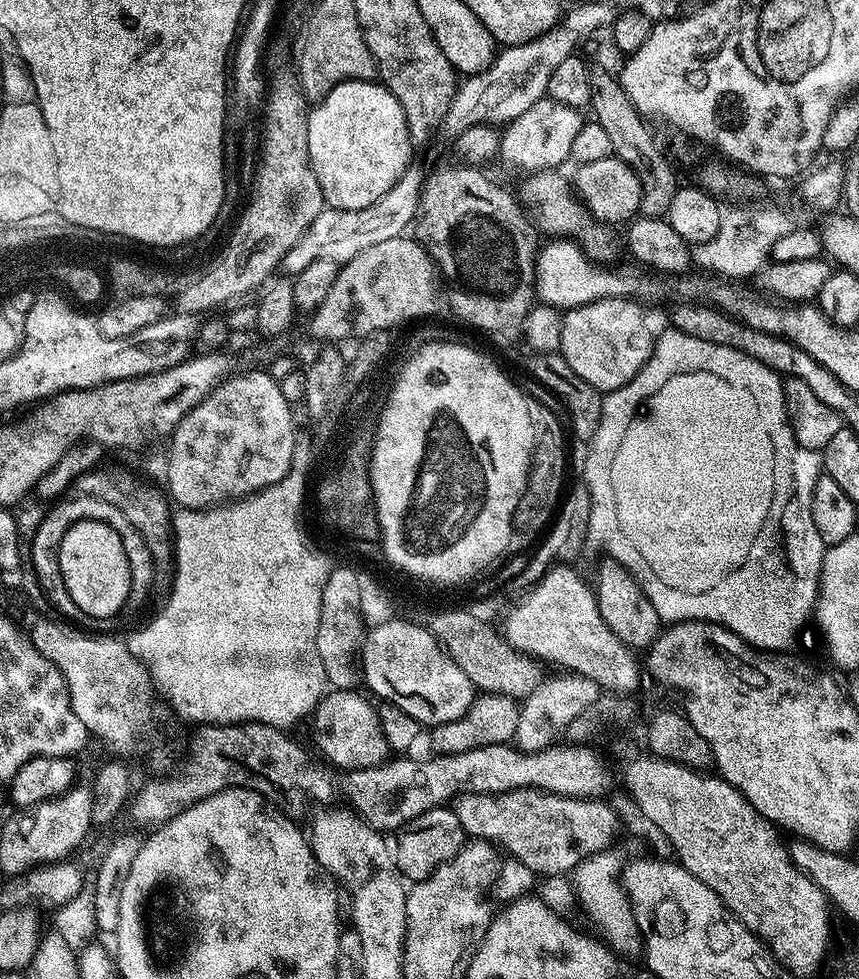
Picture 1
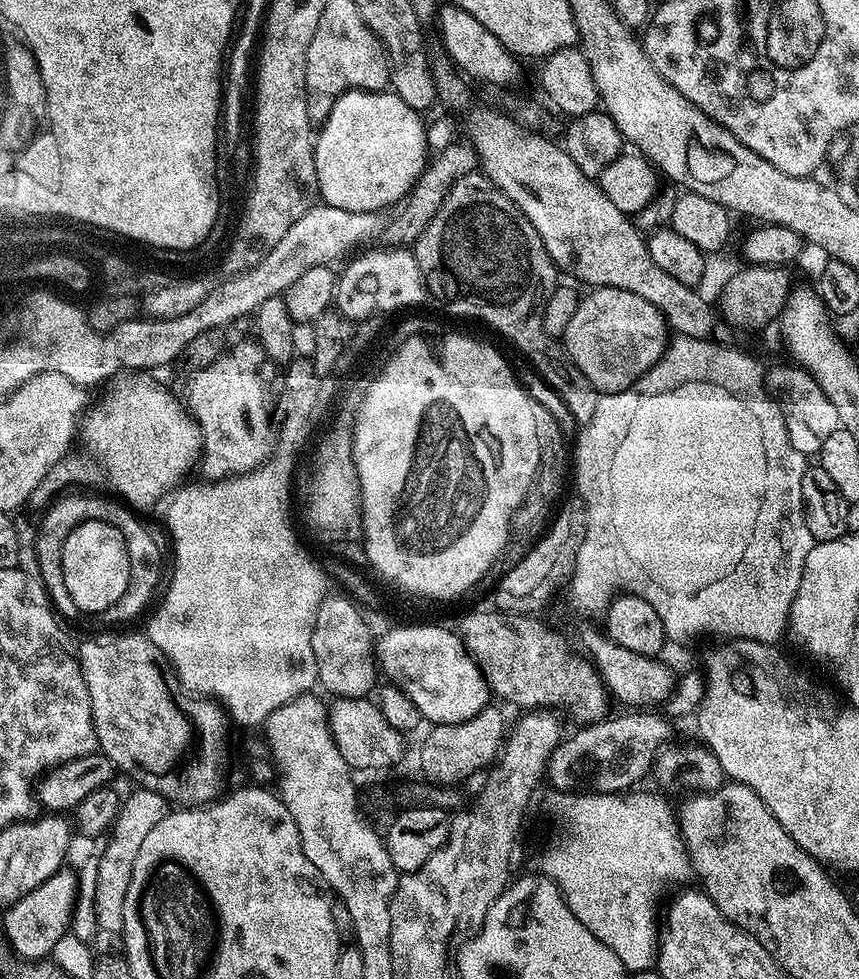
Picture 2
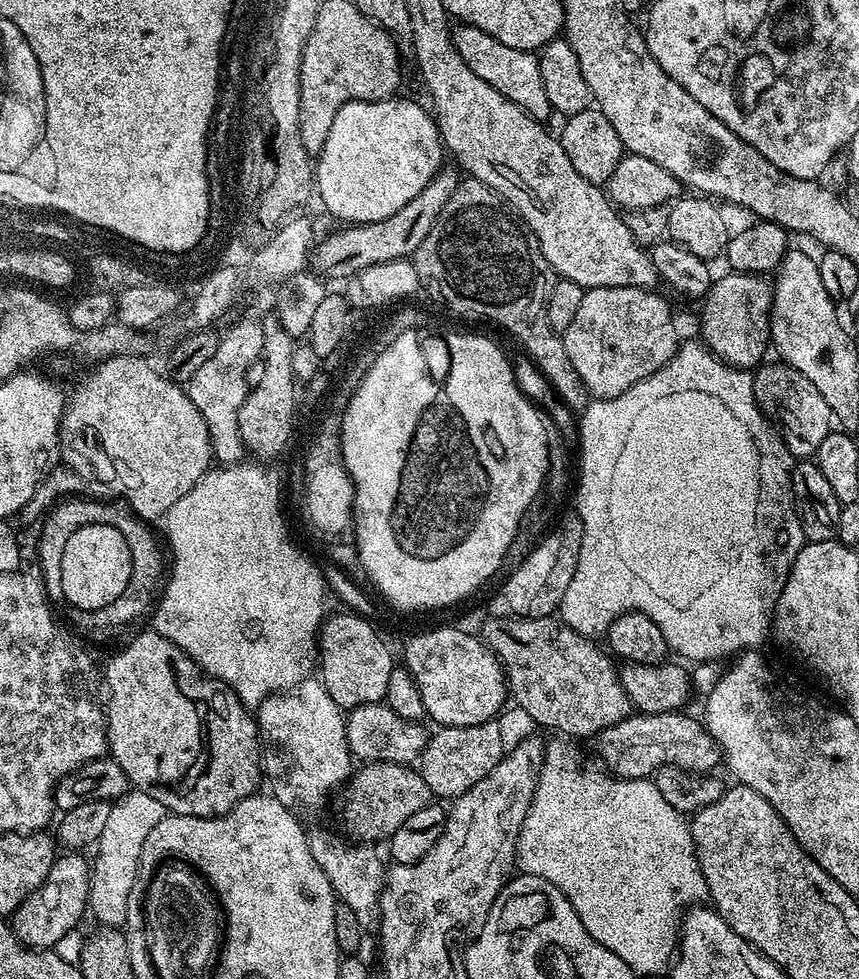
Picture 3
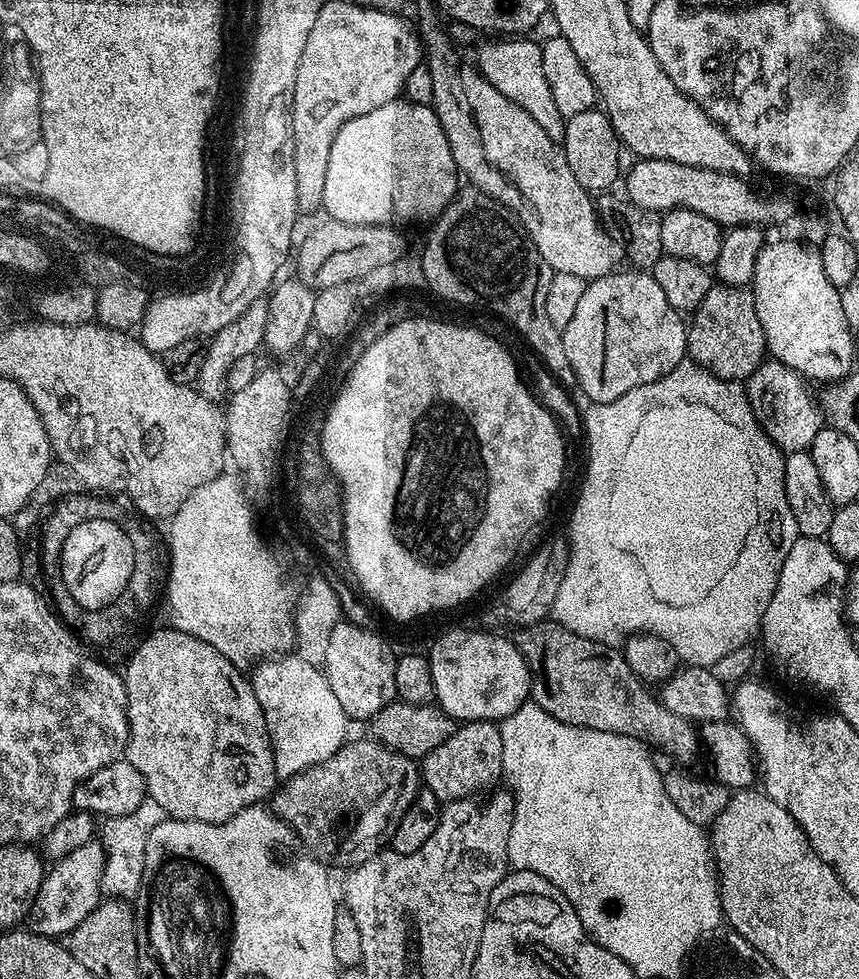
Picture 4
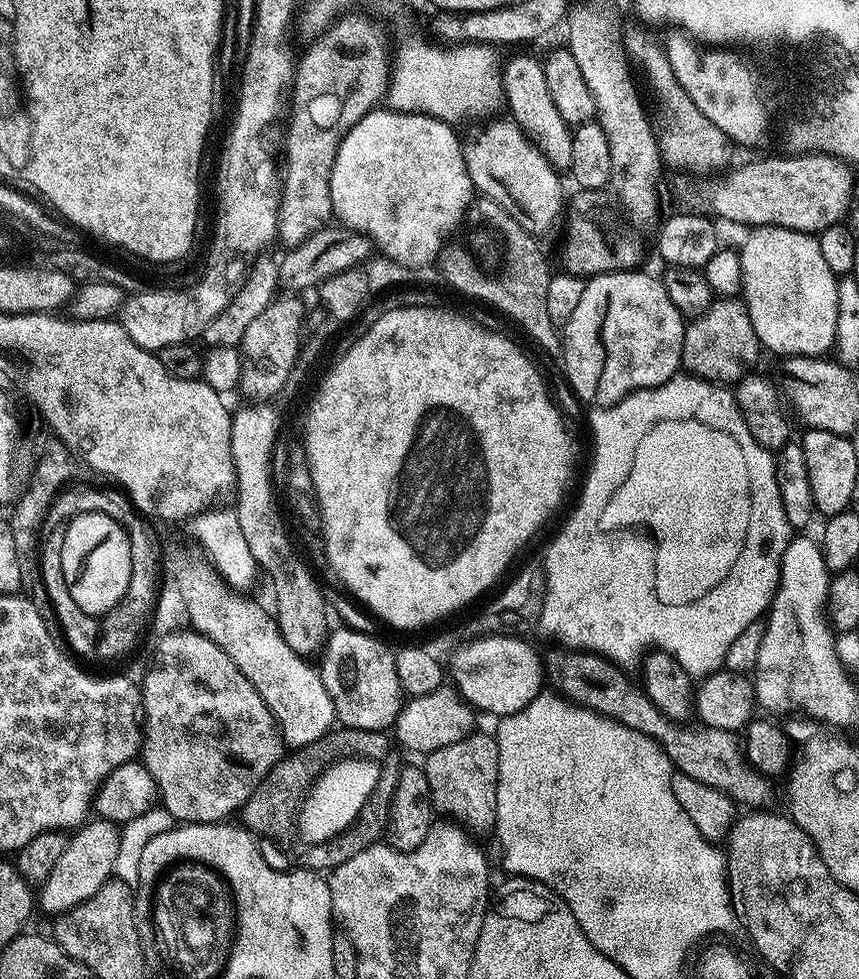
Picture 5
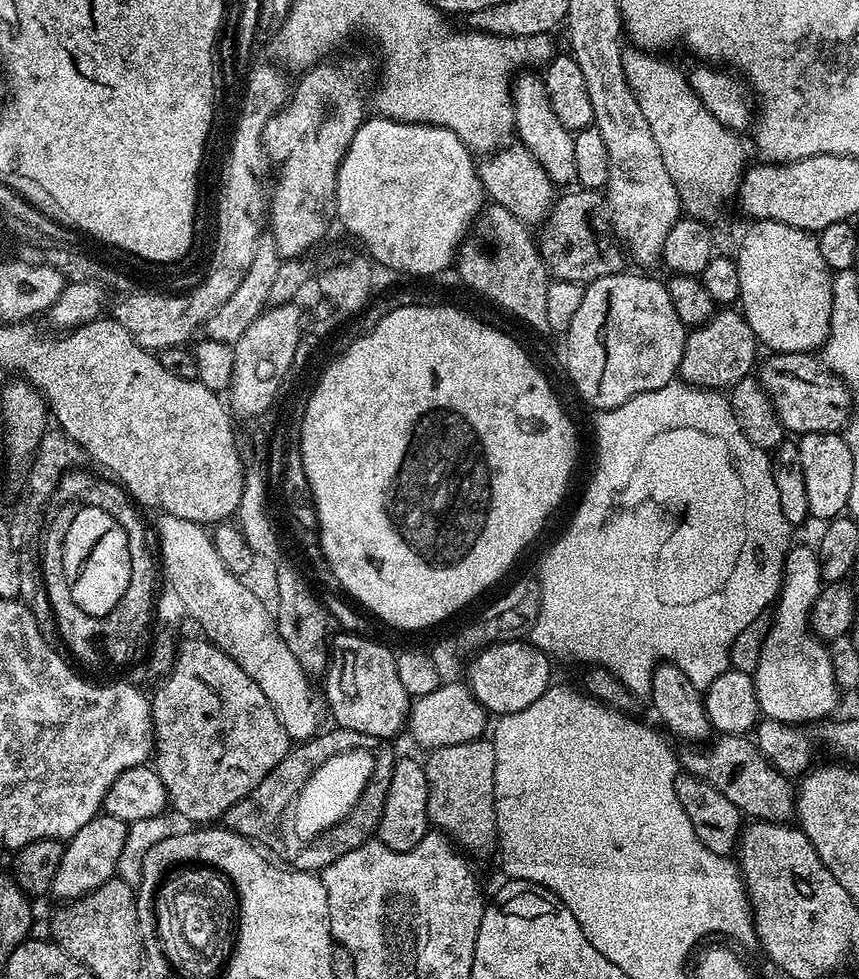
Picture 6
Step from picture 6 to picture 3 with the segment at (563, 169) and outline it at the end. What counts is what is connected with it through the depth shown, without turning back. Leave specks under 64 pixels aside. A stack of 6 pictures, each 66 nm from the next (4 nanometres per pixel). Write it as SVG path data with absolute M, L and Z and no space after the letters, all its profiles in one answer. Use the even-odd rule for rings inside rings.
M457 23L452 30L454 46L458 54L498 94L502 94L510 102L519 104L529 116L541 122L547 121L547 116L553 115L550 106L550 98L546 96L546 86L542 86L542 70L540 69L540 57L536 52L527 52L526 50L516 50L514 46L505 46L503 42L498 42L498 38L490 38L486 30L478 30L478 26L473 24Z

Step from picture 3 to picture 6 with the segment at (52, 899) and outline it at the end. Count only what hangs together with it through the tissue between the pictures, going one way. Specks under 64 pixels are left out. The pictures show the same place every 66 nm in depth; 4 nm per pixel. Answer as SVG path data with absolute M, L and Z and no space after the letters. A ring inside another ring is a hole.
M98 814L82 830L78 830L64 844L62 862L54 874L51 895L57 896L60 902L79 900L87 892L102 886L107 880L116 876L118 858L122 858L122 846L126 846L128 825L118 818L107 814Z

